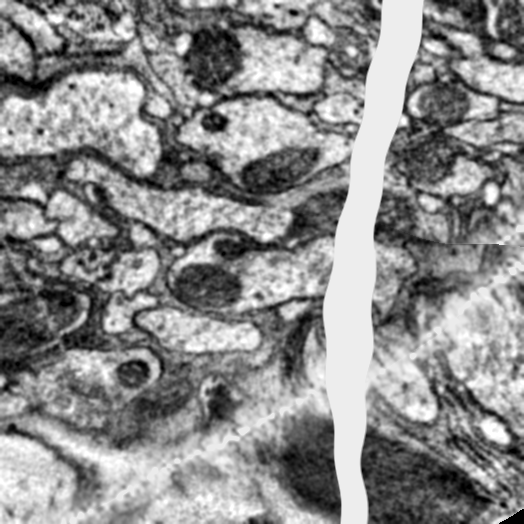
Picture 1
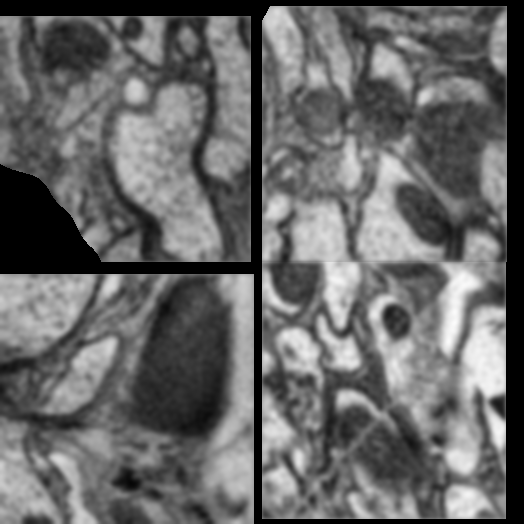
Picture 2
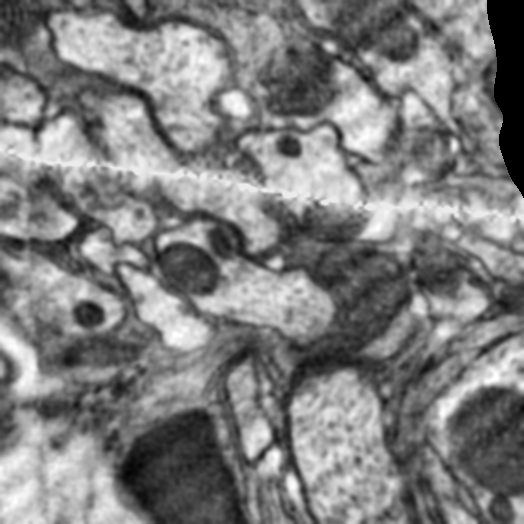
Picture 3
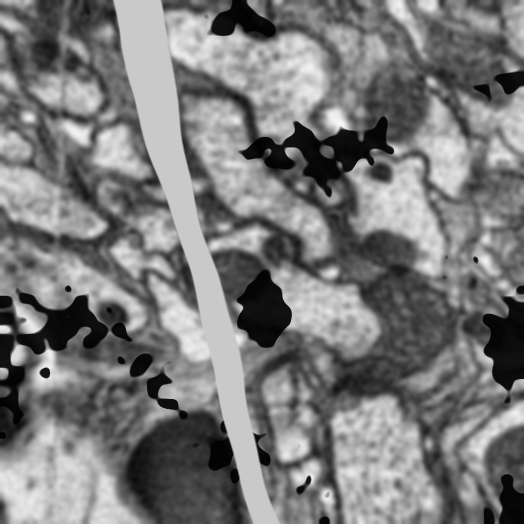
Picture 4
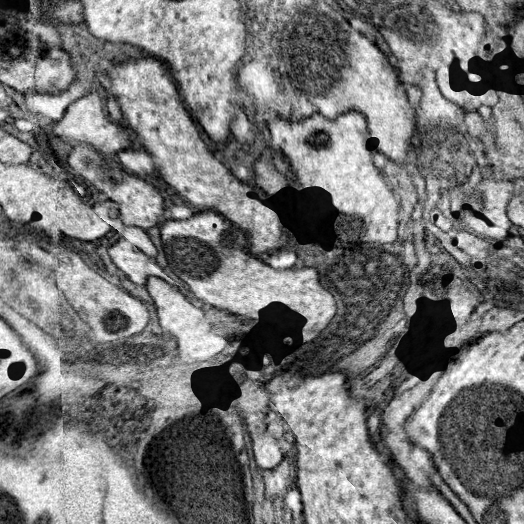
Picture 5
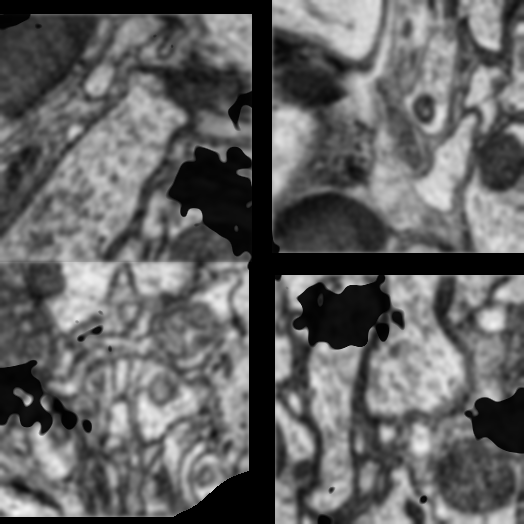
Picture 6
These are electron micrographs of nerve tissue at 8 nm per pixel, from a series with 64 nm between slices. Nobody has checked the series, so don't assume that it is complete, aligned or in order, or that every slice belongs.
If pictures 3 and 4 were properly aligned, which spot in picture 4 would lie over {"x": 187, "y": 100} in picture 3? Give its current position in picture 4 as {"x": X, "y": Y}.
{"x": 293, "y": 111}

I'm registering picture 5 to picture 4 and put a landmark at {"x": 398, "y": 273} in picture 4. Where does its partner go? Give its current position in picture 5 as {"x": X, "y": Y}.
{"x": 353, "y": 249}

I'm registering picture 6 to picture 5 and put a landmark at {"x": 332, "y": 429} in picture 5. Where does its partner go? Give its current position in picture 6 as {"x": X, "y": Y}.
{"x": 137, "y": 151}

